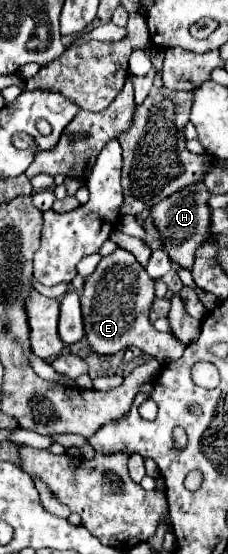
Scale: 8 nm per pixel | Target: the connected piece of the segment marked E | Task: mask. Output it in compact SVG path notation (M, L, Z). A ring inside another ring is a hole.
M116 249L112 255L102 257L96 271L86 277L82 291L82 317L84 331L90 349L98 355L112 355L126 347L138 347L160 365L168 365L181 357L185 345L169 332L159 332L149 321L149 310L154 301L154 279L146 269L124 249Z

